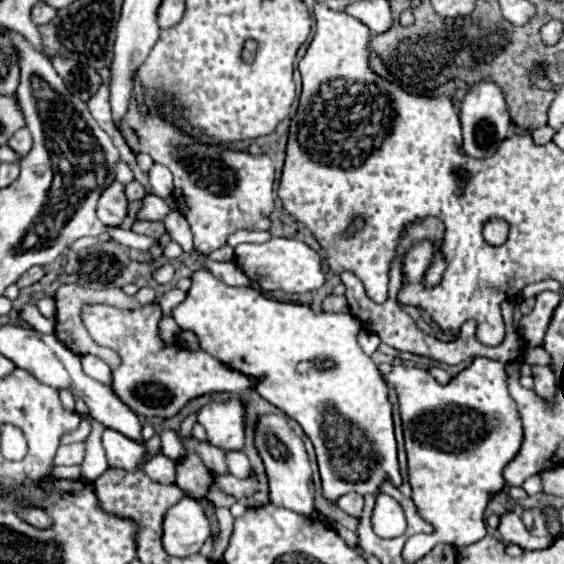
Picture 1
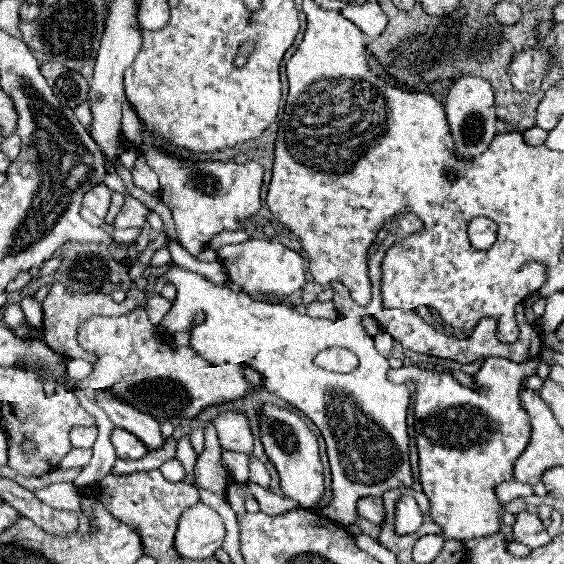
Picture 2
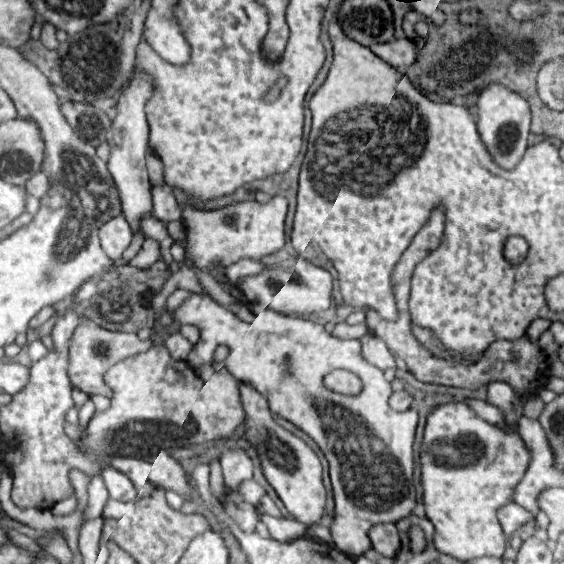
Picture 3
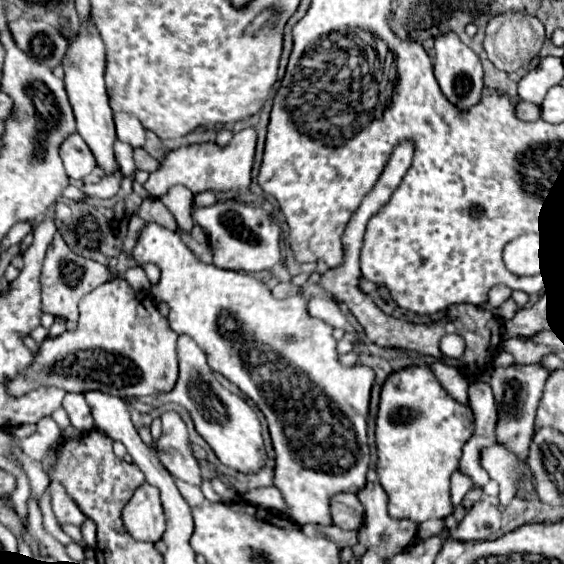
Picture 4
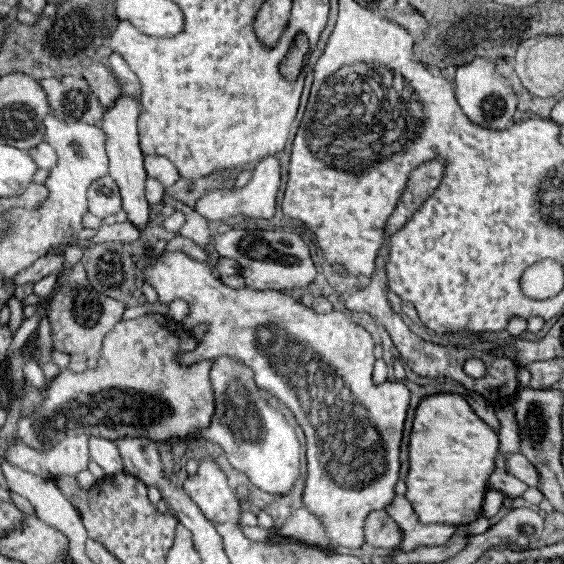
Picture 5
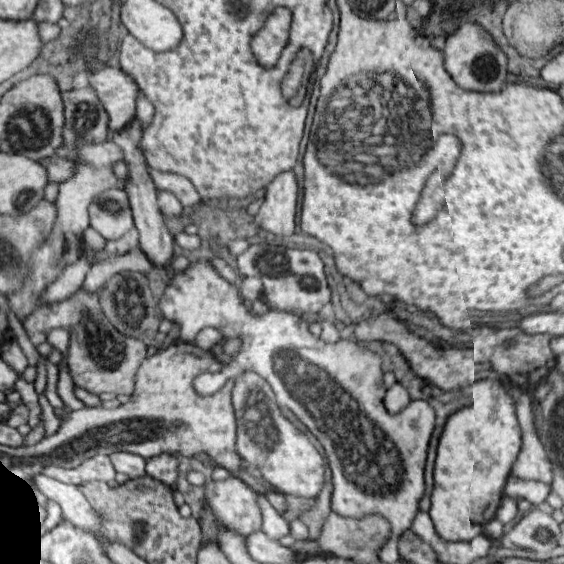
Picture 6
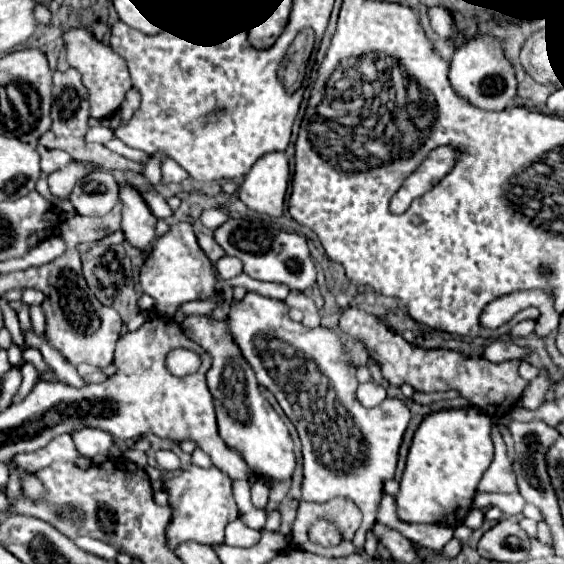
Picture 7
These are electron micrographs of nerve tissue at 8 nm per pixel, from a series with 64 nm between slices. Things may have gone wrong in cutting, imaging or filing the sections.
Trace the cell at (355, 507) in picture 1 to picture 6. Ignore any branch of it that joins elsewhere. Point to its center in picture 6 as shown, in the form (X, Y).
(413, 549)

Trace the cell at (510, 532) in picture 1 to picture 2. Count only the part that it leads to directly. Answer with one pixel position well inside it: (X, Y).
(528, 530)

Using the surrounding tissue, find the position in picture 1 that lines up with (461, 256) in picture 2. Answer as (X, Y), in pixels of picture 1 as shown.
(474, 253)

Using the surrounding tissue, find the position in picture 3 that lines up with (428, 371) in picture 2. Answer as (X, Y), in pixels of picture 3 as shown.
(434, 395)

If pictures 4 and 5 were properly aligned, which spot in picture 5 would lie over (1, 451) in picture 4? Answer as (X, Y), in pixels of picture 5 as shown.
(41, 505)

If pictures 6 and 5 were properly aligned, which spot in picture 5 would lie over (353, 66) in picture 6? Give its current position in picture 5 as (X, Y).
(353, 51)

